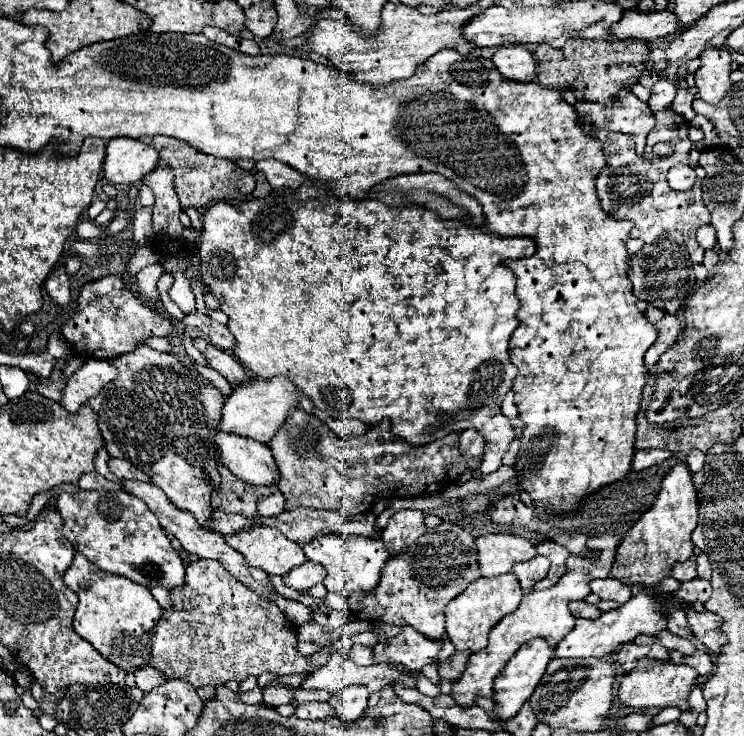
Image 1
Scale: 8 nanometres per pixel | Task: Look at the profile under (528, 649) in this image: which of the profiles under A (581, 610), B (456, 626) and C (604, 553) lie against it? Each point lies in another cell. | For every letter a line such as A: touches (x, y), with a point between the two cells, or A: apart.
A: apart
B: apart
C: touches (515, 653)

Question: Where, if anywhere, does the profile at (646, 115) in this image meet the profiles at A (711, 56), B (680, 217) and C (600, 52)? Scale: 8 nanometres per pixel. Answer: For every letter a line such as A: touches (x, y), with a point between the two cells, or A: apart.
A: apart
B: touches (624, 134)
C: touches (599, 103)

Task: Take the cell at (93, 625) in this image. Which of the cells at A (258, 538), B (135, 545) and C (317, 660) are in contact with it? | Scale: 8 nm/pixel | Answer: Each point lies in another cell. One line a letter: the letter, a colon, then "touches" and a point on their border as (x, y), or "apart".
A: apart
B: touches (111, 572)
C: touches (149, 639)

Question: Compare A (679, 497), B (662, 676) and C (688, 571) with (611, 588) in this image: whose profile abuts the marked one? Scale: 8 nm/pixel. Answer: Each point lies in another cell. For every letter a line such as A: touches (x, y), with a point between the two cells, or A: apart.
A: touches (621, 581)
B: apart
C: apart

